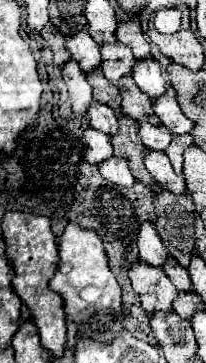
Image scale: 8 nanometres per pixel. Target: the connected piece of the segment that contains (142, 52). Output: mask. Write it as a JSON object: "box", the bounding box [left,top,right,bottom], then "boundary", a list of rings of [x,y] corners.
{"box":[115,20,149,60],"boundary":[[[129,20],[129,22],[121,22],[117,26],[117,32],[115,32],[117,40],[127,44],[131,50],[133,50],[133,56],[137,60],[143,60],[143,58],[149,58],[149,42],[145,40],[143,32],[141,32],[141,26],[137,20]]]}

